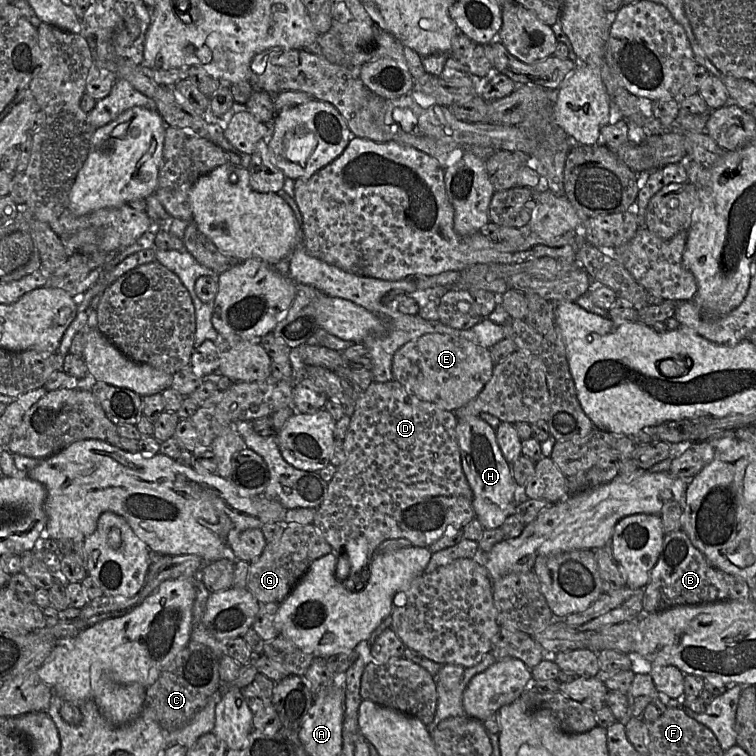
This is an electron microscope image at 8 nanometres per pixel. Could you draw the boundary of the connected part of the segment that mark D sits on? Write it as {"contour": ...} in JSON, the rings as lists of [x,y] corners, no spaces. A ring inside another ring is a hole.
{"contour":[[[398,381],[372,382],[371,385],[361,393],[356,403],[355,412],[344,439],[344,461],[337,467],[337,471],[328,484],[327,493],[323,503],[317,508],[313,525],[330,544],[333,551],[342,554],[346,543],[357,537],[365,537],[368,543],[371,560],[378,551],[379,545],[385,540],[405,538],[412,546],[429,547],[441,538],[450,529],[462,529],[464,525],[475,518],[473,509],[473,492],[462,469],[460,449],[457,440],[456,426],[458,418],[452,411],[445,410],[439,406],[418,399],[407,392],[405,387]]]}

